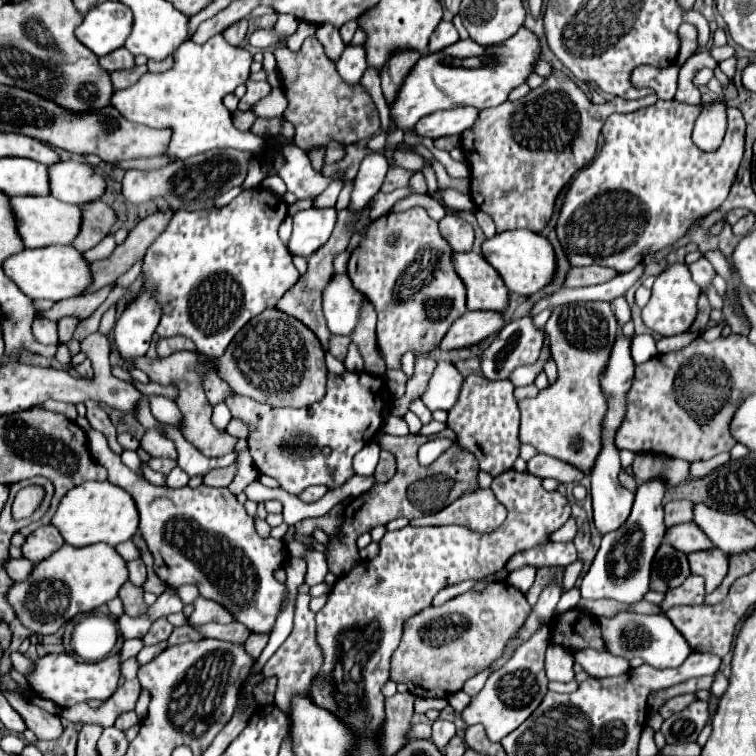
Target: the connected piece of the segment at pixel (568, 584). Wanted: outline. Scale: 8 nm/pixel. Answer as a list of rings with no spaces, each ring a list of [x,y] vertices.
[[[575,560],[573,564],[569,564],[569,566],[567,566],[567,572],[565,572],[565,582],[563,582],[565,590],[571,590],[571,588],[575,586],[575,580],[579,578],[581,570],[583,570],[583,562],[581,562],[581,560]]]

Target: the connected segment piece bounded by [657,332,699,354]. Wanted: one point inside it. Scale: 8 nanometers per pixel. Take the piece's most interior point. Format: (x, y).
(664, 345)

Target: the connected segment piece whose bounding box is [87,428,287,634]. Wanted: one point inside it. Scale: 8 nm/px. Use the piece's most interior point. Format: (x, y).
(202, 536)

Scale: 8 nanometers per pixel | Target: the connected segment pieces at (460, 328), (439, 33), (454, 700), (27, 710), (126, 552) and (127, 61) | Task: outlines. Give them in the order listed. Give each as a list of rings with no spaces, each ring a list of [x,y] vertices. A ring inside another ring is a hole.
[[[465,312],[453,322],[447,336],[441,340],[441,350],[461,350],[471,348],[485,338],[499,332],[503,326],[503,316],[497,312]]]
[[[441,22],[441,24],[435,28],[435,32],[433,32],[431,40],[429,40],[429,50],[427,50],[427,52],[439,52],[439,50],[455,44],[457,40],[459,40],[459,34],[457,34],[457,30],[453,28],[453,24],[451,24],[451,22]]]
[[[455,692],[447,698],[447,702],[457,710],[457,712],[463,712],[463,708],[471,702],[471,698],[465,694],[465,692]]]
[[[5,694],[5,696],[9,700],[9,704],[21,714],[27,728],[33,730],[39,740],[59,740],[61,738],[63,726],[61,726],[59,716],[37,708],[37,706],[29,704],[27,700],[15,696],[15,694]]]
[[[133,540],[123,542],[123,544],[115,546],[115,550],[117,550],[125,560],[135,560],[135,558],[139,558],[139,556],[141,556],[141,552],[139,552],[139,548],[133,544]]]
[[[119,48],[107,56],[101,56],[99,58],[101,66],[107,70],[107,72],[115,72],[115,70],[123,70],[123,68],[133,68],[133,56],[131,52],[127,52],[127,48]]]

